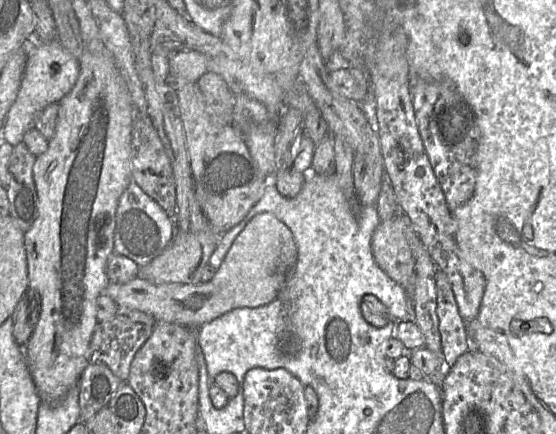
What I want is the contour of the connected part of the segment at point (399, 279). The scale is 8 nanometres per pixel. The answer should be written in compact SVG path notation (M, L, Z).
M401 213L380 221L372 236L371 248L379 268L411 295L415 259L404 235L405 220Z

